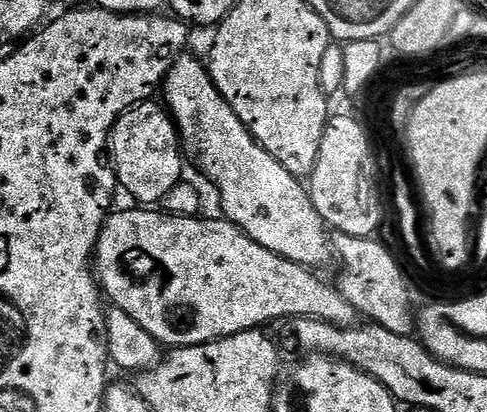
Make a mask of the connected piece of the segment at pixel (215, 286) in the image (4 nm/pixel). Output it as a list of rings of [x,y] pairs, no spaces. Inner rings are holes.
[[[156,208],[132,209],[136,210],[117,209],[115,212],[109,214],[106,221],[104,221],[104,227],[102,228],[100,239],[96,245],[94,269],[107,301],[111,303],[112,306],[122,308],[122,312],[126,312],[126,316],[138,320],[138,324],[142,324],[142,328],[146,328],[146,332],[150,332],[150,336],[154,336],[161,347],[175,348],[216,342],[219,338],[234,336],[238,332],[267,327],[269,324],[277,322],[280,318],[317,318],[323,322],[332,322],[335,326],[357,325],[358,315],[354,304],[350,304],[350,300],[346,300],[346,296],[342,296],[331,281],[323,282],[323,280],[316,275],[319,273],[317,273],[315,269],[300,266],[297,262],[286,260],[282,256],[270,252],[270,248],[262,248],[262,244],[250,240],[250,236],[246,236],[246,232],[242,232],[234,223],[225,220],[223,217],[180,217],[176,214],[161,212]],[[180,309],[188,310],[188,322],[179,322],[179,320],[176,319],[175,310]]]

